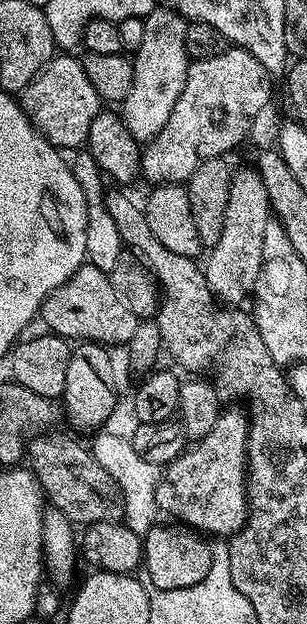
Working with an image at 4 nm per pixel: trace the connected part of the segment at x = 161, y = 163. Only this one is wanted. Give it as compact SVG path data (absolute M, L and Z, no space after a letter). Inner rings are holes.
M236 46L226 47L215 58L206 60L193 60L189 66L189 76L185 80L185 90L181 93L179 102L175 102L175 110L171 110L171 118L167 118L167 126L156 139L141 153L141 170L144 179L152 182L185 182L189 175L200 165L203 157L210 151L213 140L217 143L216 151L221 154L229 154L236 144L245 140L253 119L269 104L269 95L273 92L271 74L245 48Z

